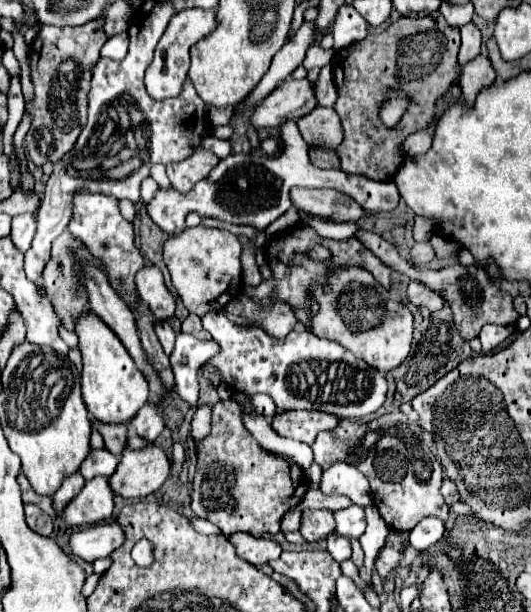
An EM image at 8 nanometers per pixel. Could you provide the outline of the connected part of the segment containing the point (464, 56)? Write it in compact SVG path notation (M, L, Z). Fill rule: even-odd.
M470 23L470 25L464 25L460 29L462 33L462 47L460 47L460 53L458 53L458 67L462 69L468 61L472 61L478 53L480 53L480 31Z

